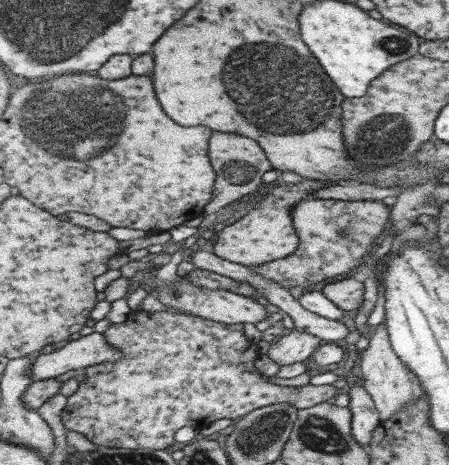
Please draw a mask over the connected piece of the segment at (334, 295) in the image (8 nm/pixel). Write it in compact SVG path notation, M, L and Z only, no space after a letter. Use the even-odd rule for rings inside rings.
M354 278L329 283L321 291L344 311L360 310L360 306L364 306L364 298L368 298L368 286Z

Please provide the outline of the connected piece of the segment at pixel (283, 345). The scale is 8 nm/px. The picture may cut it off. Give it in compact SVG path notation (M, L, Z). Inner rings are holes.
M294 330L289 335L282 336L276 344L272 344L268 355L278 364L304 362L323 343L318 335Z

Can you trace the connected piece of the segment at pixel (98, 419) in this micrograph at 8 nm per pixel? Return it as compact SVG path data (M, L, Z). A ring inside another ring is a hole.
M136 311L124 323L111 323L105 332L108 342L114 348L124 350L120 361L106 361L86 369L86 379L79 389L69 396L69 402L62 414L63 424L71 431L82 432L96 442L120 449L164 449L177 448L178 430L193 426L196 429L208 428L218 420L240 420L251 412L274 404L293 404L297 408L310 409L324 398L332 398L336 386L316 385L316 394L310 386L289 390L264 381L264 375L256 368L260 360L260 348L248 338L244 324L216 322L200 315L170 311Z

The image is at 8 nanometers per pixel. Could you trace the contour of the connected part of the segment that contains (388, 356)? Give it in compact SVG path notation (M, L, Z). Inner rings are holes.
M386 320L371 330L369 347L361 352L358 362L361 366L364 389L373 398L375 408L379 413L380 420L388 420L401 412L401 408L409 403L421 403L423 401L423 389L418 382L418 378L408 370L408 366L398 358L389 341L388 330L386 330Z

